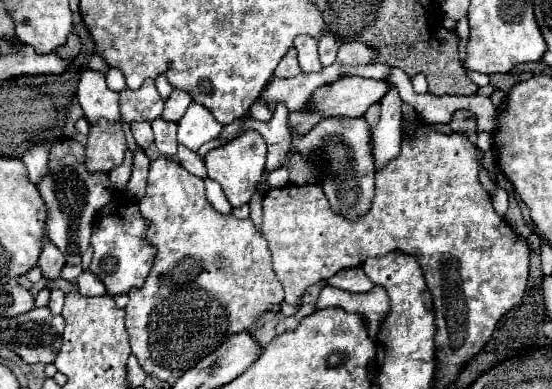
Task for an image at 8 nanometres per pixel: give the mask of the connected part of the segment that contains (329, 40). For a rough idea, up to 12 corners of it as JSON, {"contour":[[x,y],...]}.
{"contour":[[322,34],[318,54],[322,66],[336,58],[338,44],[332,34]]}

